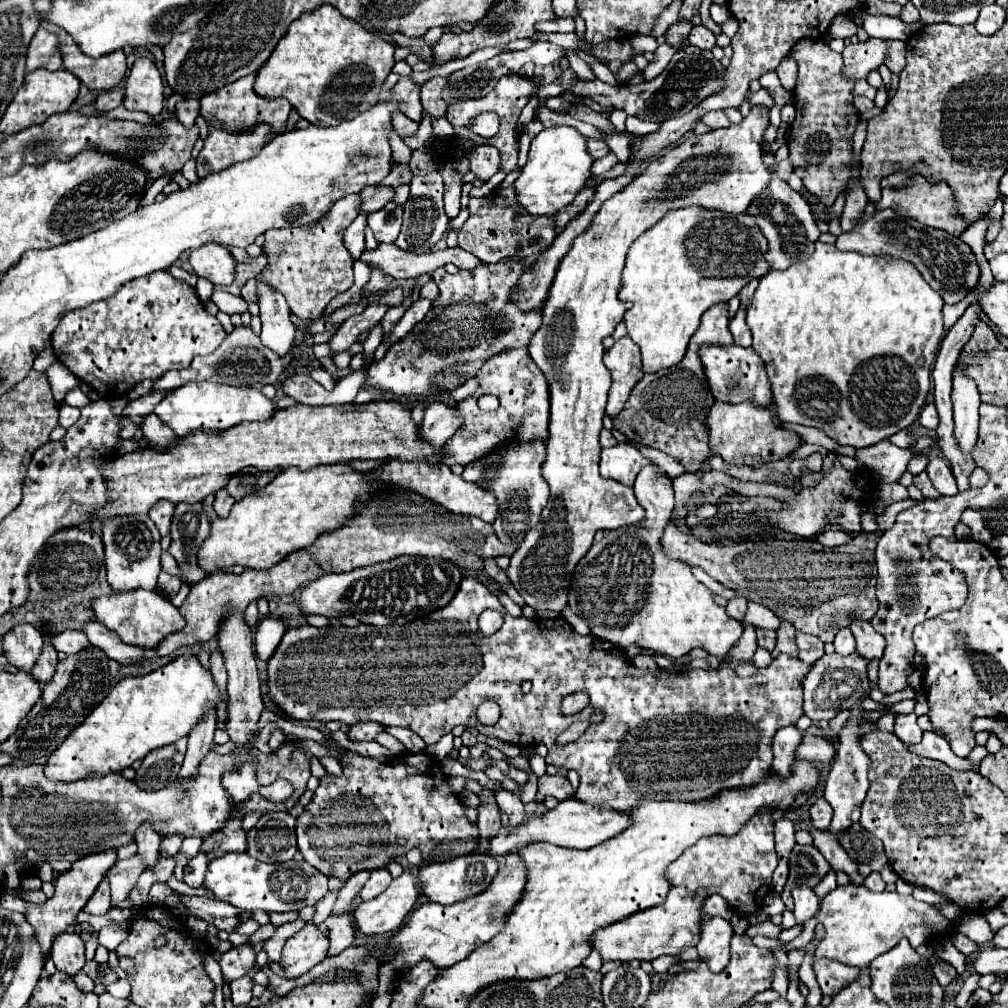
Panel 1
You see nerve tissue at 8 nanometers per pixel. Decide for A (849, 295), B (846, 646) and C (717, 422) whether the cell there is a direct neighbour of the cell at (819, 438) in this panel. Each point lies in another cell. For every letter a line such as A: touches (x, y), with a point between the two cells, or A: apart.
A: touches (814, 427)
B: apart
C: touches (792, 431)

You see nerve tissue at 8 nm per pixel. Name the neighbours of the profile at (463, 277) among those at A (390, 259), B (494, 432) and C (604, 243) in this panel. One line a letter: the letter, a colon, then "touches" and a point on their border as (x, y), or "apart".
A: touches (470, 268)
B: touches (496, 354)
C: touches (538, 328)

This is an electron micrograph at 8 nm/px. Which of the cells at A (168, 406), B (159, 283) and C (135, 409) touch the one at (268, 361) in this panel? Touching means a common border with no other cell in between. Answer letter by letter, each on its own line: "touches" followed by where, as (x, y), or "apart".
A: touches (216, 382)
B: touches (192, 360)
C: touches (162, 390)

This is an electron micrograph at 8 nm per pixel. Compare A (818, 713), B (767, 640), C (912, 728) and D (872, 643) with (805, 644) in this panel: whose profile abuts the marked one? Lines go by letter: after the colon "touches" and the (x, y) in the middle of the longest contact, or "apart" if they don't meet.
A: touches (819, 659)
B: apart
C: apart
D: apart

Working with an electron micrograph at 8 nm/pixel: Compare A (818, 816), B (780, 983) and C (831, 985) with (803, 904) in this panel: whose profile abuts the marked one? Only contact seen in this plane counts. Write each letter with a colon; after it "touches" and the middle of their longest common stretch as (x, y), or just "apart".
A: apart
B: apart
C: apart

